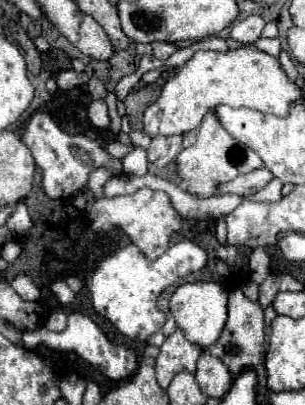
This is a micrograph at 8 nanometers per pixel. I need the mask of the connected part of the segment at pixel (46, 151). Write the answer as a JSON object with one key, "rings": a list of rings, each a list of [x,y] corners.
{"rings":[[[36,112],[22,136],[24,144],[30,148],[36,166],[42,168],[42,188],[46,192],[48,198],[52,200],[60,200],[60,198],[70,198],[76,192],[80,192],[86,182],[88,182],[88,174],[94,168],[112,168],[112,170],[122,170],[122,162],[114,156],[110,156],[106,152],[106,148],[84,136],[84,134],[66,134],[48,112]]]}

